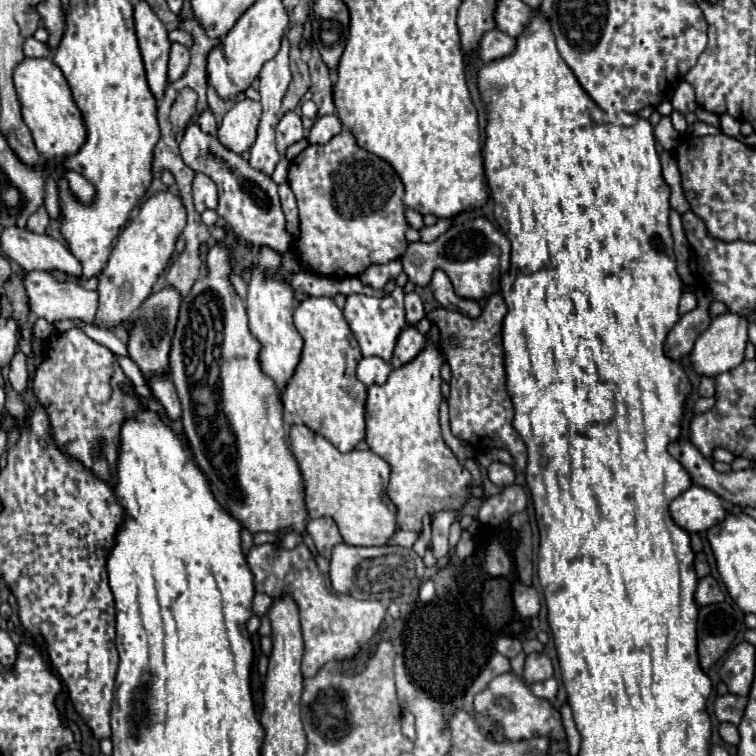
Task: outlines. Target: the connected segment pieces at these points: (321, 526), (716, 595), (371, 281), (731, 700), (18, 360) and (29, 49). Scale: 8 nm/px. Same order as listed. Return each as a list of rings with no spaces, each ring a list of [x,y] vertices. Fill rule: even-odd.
[[[318,518],[318,520],[308,520],[308,534],[312,536],[318,554],[330,560],[332,548],[342,542],[342,536],[334,524],[332,518]]]
[[[706,576],[706,578],[702,578],[702,580],[698,582],[694,600],[696,600],[698,606],[708,606],[708,604],[722,602],[722,600],[724,600],[724,594],[722,594],[718,582],[716,582],[712,576]]]
[[[392,260],[388,264],[372,264],[372,266],[368,266],[358,278],[360,278],[362,284],[368,284],[372,288],[384,288],[384,284],[388,280],[396,280],[400,272],[402,272],[400,260]],[[394,262],[396,262],[396,266],[394,266]]]
[[[732,694],[720,696],[714,702],[714,714],[720,722],[732,722],[732,724],[738,726],[740,720],[742,720],[746,702],[748,702],[746,696],[732,696]]]
[[[16,350],[12,364],[10,364],[10,372],[8,372],[8,382],[16,392],[24,392],[28,386],[28,370],[26,370],[26,356],[24,352]]]
[[[34,36],[26,38],[22,50],[24,50],[24,56],[48,56],[48,54],[50,54],[48,46],[42,44],[42,42],[38,42]]]

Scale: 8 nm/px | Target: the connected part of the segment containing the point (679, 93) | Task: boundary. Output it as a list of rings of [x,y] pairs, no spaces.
[[[682,80],[682,82],[678,84],[678,88],[674,90],[672,106],[674,106],[674,110],[678,110],[678,112],[684,114],[684,116],[696,110],[696,96],[694,96],[694,92],[692,92],[692,86],[690,86],[686,80]]]

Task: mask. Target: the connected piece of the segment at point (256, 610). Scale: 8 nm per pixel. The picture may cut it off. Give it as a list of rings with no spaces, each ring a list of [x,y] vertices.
[[[256,592],[252,601],[253,613],[259,617],[265,616],[272,604],[272,601],[271,597],[269,597],[268,601],[268,596],[266,594]]]

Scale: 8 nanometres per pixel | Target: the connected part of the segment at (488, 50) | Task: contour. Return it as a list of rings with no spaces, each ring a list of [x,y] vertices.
[[[500,30],[486,32],[478,44],[478,58],[482,62],[496,60],[496,56],[508,56],[508,52],[512,52],[512,36]]]

